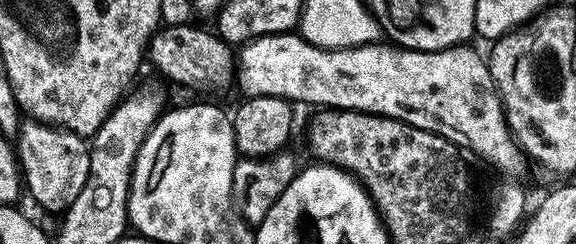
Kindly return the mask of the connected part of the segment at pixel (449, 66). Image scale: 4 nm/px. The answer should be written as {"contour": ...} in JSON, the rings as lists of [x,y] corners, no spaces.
{"contour":[[[297,31],[272,33],[266,37],[254,37],[240,46],[235,57],[235,89],[245,99],[281,97],[290,103],[302,101],[305,105],[321,105],[317,107],[328,107],[333,111],[394,117],[396,121],[406,121],[416,129],[426,129],[451,142],[466,141],[495,168],[505,173],[521,173],[527,166],[527,158],[505,122],[505,109],[501,105],[501,96],[497,93],[488,60],[469,48],[473,47],[468,44],[452,45],[450,49],[424,53],[418,49],[403,49],[393,43],[374,43],[350,49],[324,49],[315,47]]]}

